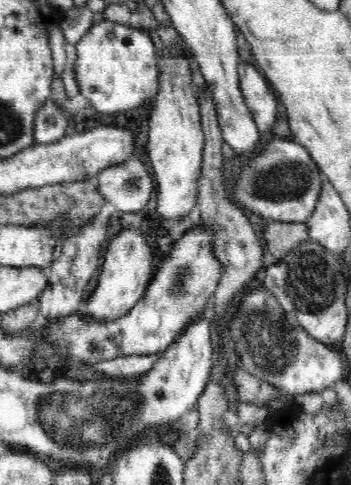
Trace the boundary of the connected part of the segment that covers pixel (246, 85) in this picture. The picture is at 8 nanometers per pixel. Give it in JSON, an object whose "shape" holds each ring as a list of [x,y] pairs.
{"shape":[[[241,63],[238,66],[239,85],[246,106],[252,113],[259,132],[266,132],[276,122],[277,95],[270,90],[269,82],[258,68]]]}

